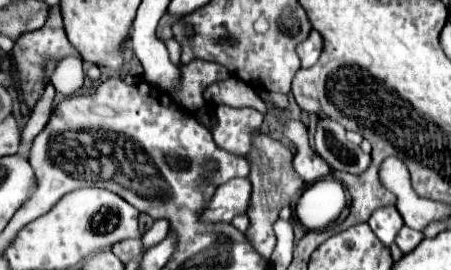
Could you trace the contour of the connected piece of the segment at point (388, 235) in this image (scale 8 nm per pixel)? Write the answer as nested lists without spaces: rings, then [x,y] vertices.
[[[385,206],[375,210],[375,214],[369,218],[369,226],[385,246],[391,246],[397,232],[403,228],[403,218],[395,206]]]

